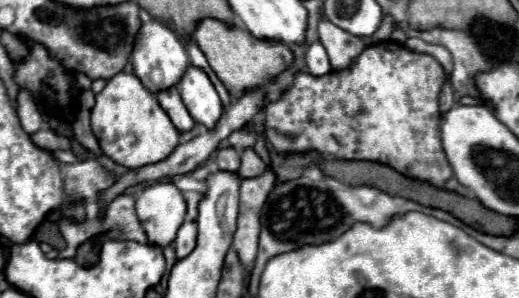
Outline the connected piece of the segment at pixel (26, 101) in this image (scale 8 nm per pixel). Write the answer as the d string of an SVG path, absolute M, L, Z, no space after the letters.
M20 91L18 93L18 117L22 123L22 129L32 135L42 127L42 115L36 107L36 103L32 101L28 91Z

